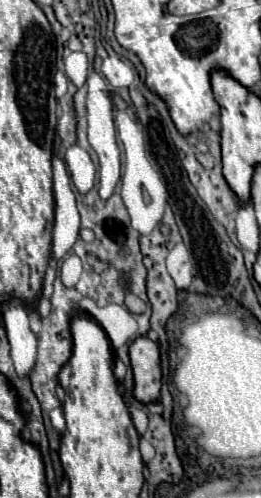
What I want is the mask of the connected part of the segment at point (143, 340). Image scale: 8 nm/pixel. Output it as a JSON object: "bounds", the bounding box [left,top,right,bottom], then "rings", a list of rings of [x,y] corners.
{"bounds":[129,335,163,403],"rings":[[[141,335],[131,343],[129,357],[135,375],[135,397],[143,403],[157,401],[163,377],[159,343],[151,341],[147,335]]]}

